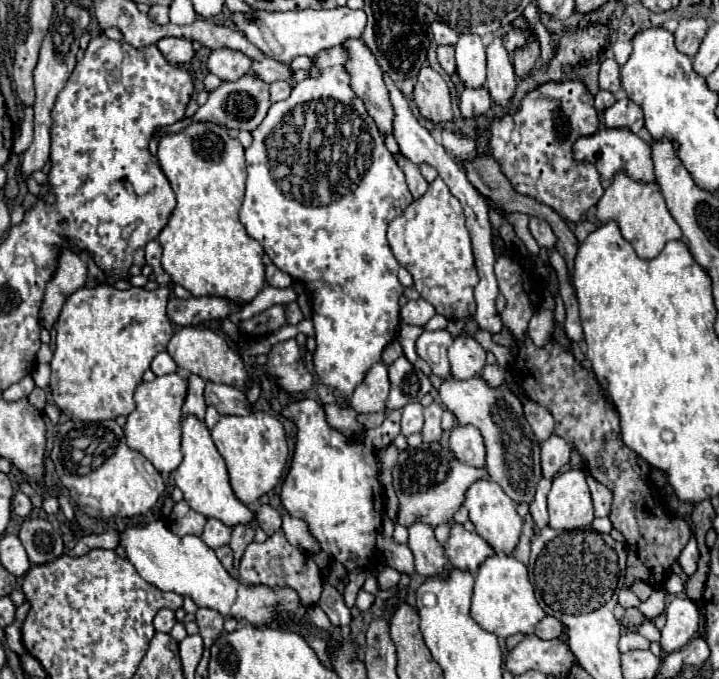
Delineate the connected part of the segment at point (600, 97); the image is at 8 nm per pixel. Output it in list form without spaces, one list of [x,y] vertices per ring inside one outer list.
[[[600,90],[596,96],[594,96],[594,108],[598,110],[598,112],[604,112],[608,106],[612,106],[614,102],[616,102],[616,96],[614,94],[610,94],[610,92],[606,92],[606,90]]]

